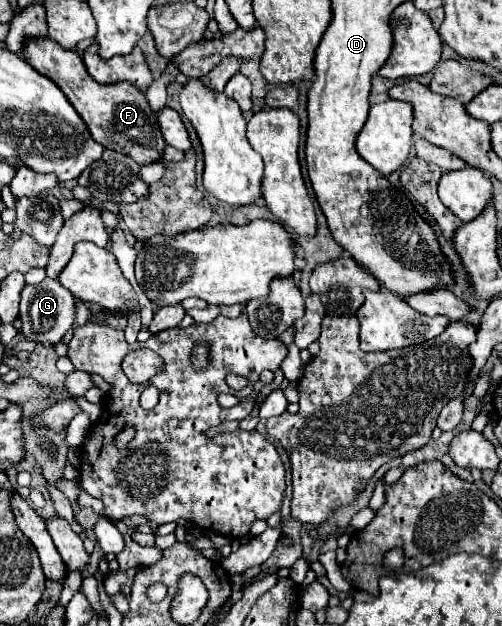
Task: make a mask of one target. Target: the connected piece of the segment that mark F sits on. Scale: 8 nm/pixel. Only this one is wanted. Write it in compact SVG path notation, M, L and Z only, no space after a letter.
M33 37L27 39L23 45L23 57L25 61L39 71L41 75L49 77L71 101L75 111L81 115L81 119L87 123L91 137L103 145L103 139L107 139L107 147L121 151L129 155L133 161L139 165L149 165L157 163L163 157L165 141L159 131L157 115L151 111L145 95L131 83L111 83L111 85L101 85L97 83L85 69L85 63L79 53L67 51L59 47L49 37Z

